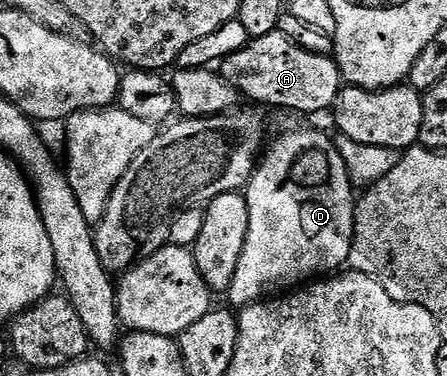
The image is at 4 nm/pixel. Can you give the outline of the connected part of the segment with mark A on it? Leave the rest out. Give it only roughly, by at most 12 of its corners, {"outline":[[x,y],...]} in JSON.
{"outline":[[274,32],[219,62],[257,106],[331,110],[340,68]]}

